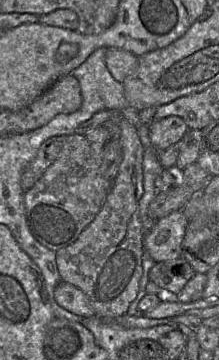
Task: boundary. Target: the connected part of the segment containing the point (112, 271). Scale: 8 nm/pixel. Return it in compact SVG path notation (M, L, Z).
M122 117L119 139L122 162L101 210L73 243L56 251L61 281L80 289L95 315L102 319L115 319L128 313L143 274L144 227L139 219L139 201L144 192L145 138L130 120Z

